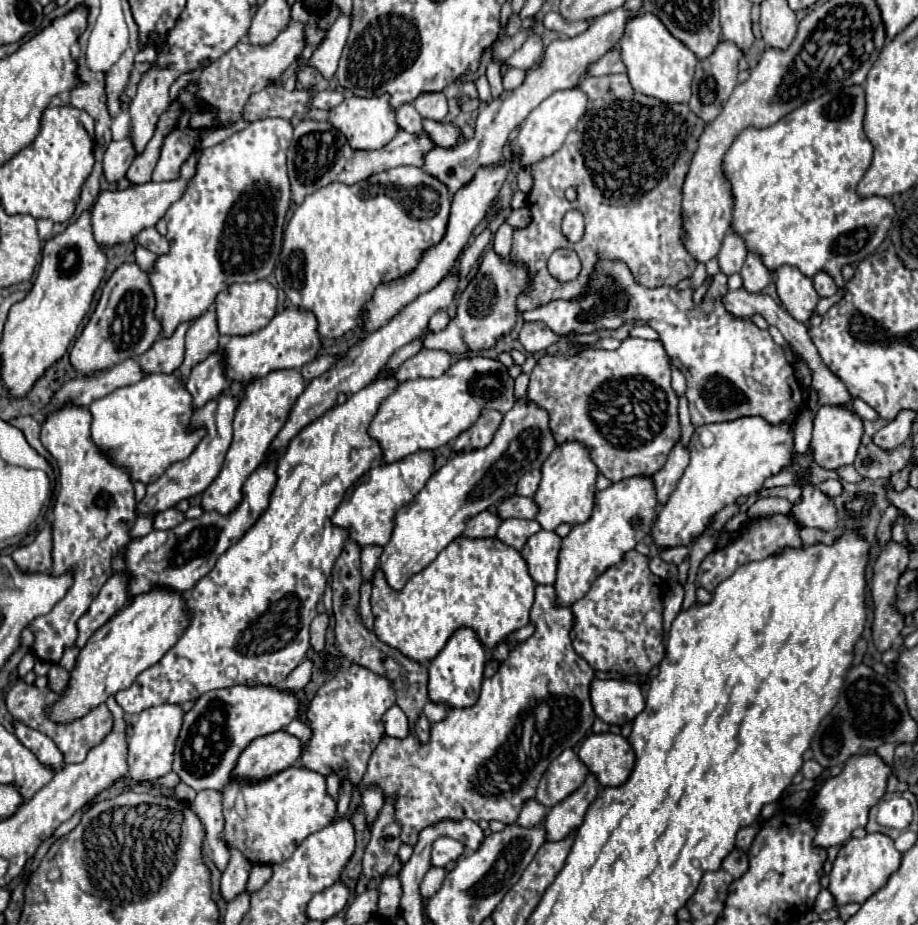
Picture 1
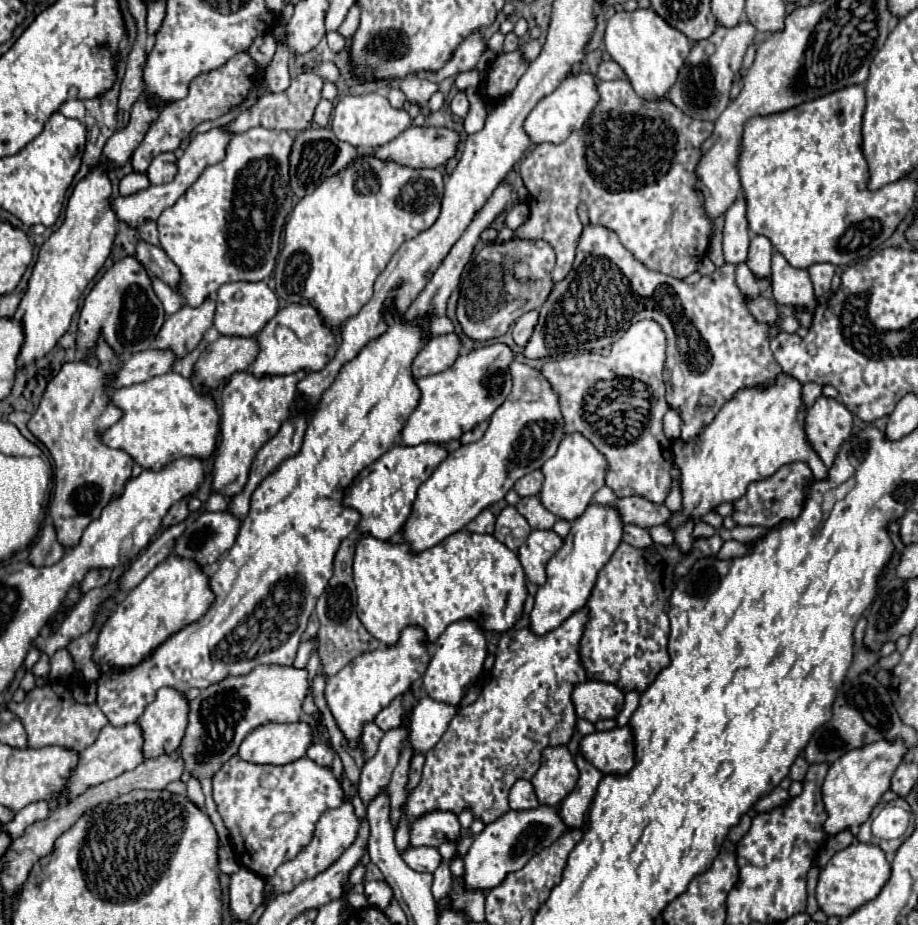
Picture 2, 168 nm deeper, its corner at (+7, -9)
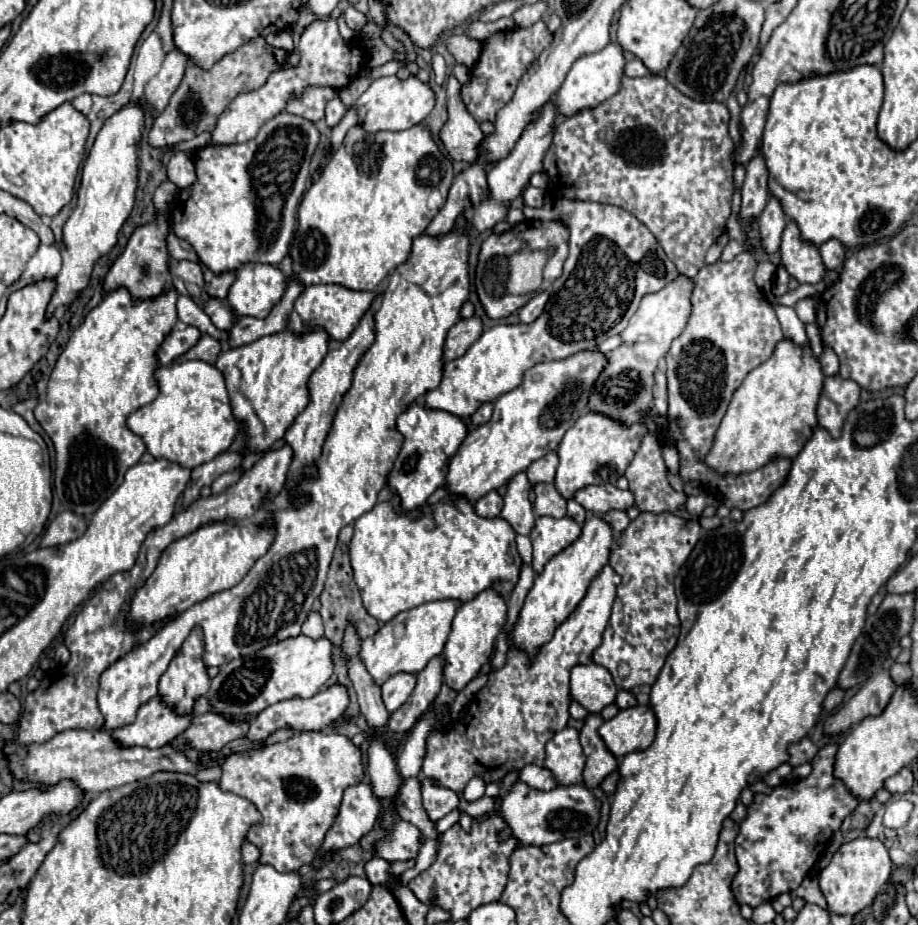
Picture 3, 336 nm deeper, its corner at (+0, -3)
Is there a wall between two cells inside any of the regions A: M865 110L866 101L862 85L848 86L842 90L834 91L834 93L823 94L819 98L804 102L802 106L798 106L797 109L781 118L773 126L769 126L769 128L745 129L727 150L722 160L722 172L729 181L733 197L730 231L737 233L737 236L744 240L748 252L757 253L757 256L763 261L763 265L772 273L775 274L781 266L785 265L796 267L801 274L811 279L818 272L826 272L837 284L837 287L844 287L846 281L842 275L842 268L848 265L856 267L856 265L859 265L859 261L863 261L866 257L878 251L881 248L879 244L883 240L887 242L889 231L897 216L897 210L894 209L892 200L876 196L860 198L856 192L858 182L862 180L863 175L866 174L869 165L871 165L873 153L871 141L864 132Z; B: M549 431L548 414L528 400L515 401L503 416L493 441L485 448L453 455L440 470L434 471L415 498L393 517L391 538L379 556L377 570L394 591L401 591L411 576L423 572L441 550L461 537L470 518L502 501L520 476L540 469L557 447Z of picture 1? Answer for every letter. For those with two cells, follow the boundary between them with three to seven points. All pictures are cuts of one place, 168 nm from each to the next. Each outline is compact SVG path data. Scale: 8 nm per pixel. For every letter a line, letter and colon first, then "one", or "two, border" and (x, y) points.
A: one
B: one

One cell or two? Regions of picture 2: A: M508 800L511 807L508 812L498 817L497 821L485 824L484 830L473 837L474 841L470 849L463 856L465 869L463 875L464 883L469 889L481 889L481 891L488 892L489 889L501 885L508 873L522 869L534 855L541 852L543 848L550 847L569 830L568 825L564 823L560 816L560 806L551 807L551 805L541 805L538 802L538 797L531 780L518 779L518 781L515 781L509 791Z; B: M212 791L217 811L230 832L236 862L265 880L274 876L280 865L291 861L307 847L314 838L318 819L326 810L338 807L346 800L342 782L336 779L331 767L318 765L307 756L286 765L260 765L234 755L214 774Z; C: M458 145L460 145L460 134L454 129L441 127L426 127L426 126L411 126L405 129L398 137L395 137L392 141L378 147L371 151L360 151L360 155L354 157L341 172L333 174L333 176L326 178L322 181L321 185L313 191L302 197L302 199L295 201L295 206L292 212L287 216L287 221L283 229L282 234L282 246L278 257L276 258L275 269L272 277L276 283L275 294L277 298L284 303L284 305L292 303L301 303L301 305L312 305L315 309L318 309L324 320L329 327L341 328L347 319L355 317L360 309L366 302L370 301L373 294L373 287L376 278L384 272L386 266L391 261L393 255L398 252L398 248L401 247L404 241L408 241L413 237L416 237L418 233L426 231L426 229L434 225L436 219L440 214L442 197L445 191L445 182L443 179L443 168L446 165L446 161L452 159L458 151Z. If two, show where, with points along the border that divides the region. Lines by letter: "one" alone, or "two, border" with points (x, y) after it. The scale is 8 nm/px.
A: two, border (540, 805), (526, 809), (511, 808)
B: one
C: two, border (369, 151), (382, 159), (395, 160), (414, 168), (438, 168), (442, 171)

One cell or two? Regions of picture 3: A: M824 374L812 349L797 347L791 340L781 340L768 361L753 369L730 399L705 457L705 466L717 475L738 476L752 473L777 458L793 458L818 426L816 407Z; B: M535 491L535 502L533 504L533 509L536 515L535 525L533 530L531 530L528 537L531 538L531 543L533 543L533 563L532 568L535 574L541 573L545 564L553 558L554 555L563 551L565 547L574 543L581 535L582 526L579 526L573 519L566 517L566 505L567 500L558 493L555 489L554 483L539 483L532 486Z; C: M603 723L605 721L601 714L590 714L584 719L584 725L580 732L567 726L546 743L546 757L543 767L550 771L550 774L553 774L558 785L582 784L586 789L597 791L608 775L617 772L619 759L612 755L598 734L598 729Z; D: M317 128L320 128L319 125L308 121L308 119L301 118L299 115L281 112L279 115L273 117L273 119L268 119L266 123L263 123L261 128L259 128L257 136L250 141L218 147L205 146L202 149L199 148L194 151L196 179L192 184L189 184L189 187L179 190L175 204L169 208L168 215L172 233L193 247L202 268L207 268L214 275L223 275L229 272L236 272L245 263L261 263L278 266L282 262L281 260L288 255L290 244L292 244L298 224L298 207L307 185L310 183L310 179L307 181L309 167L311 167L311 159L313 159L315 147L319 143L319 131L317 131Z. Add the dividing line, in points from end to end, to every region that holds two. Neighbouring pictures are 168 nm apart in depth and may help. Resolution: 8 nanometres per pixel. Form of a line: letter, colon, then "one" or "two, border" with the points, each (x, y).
A: one
B: two, border (536, 516), (552, 516), (554, 518), (565, 516)
C: two, border (580, 732), (579, 744), (585, 757), (585, 764), (581, 774), (582, 783)
D: one

